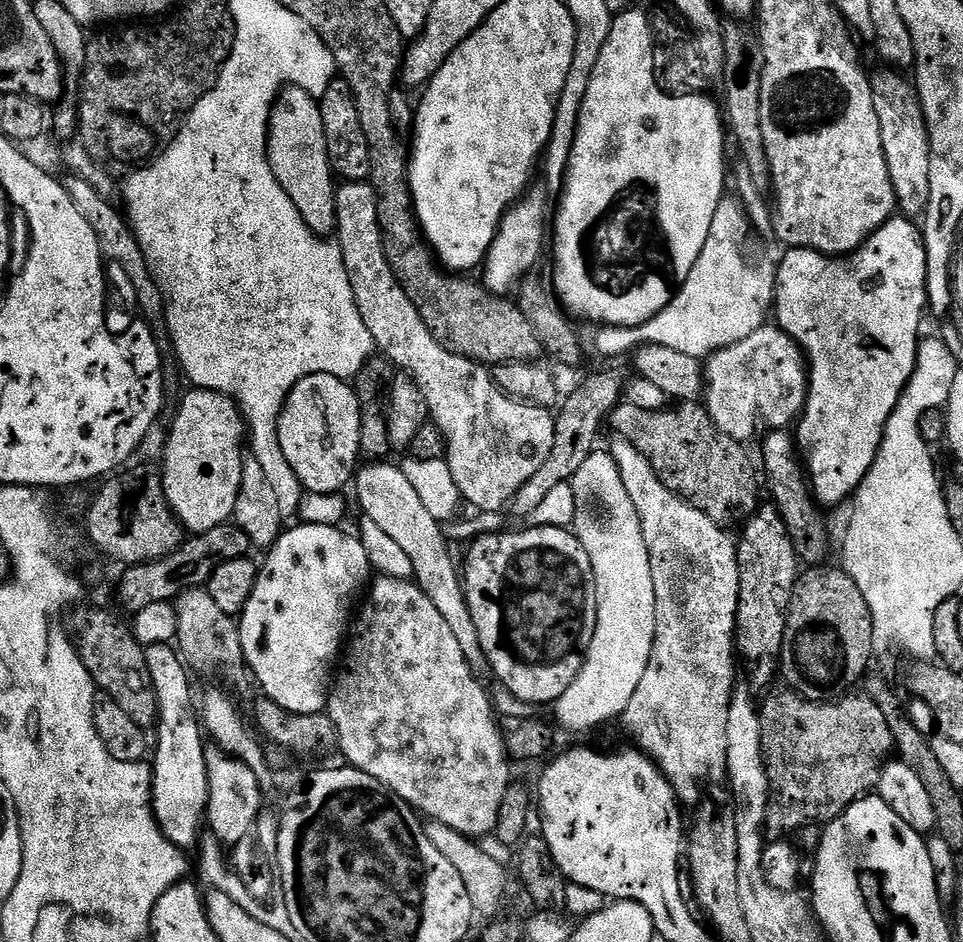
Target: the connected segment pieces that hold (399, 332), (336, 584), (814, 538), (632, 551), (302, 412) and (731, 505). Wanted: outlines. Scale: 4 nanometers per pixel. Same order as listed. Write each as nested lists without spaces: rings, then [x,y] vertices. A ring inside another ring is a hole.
[[[344,182],[337,187],[336,227],[342,258],[346,262],[346,274],[354,290],[354,302],[358,306],[358,314],[362,314],[362,322],[366,322],[366,330],[370,330],[373,345],[401,373],[413,376],[418,382],[426,398],[431,423],[436,424],[446,438],[446,459],[450,474],[454,474],[454,482],[458,482],[461,497],[467,503],[469,500],[481,513],[499,513],[499,508],[503,504],[505,507],[514,498],[514,494],[518,494],[518,490],[522,490],[522,486],[530,482],[534,474],[538,474],[542,462],[546,462],[550,449],[554,447],[555,415],[536,403],[512,399],[496,384],[493,373],[485,365],[475,364],[458,354],[450,354],[450,350],[446,350],[446,346],[442,346],[436,341],[434,334],[426,330],[422,314],[414,310],[414,302],[406,298],[402,286],[390,270],[390,262],[386,262],[382,234],[378,226],[378,202],[374,198],[371,183]]]
[[[300,522],[297,525],[297,528],[292,528],[289,532],[287,529],[267,549],[265,556],[268,557],[264,564],[262,560],[256,574],[254,594],[250,594],[250,602],[246,602],[238,623],[245,665],[250,669],[255,683],[256,680],[260,683],[263,695],[287,712],[314,714],[325,711],[334,665],[341,655],[342,645],[350,628],[352,603],[369,583],[370,565],[359,535],[352,533],[351,536],[350,533],[343,532],[343,527],[331,524],[318,526]]]
[[[772,430],[769,433],[764,440],[764,472],[768,475],[768,488],[772,491],[771,503],[786,522],[797,557],[808,566],[823,565],[824,520],[820,517],[821,509],[810,495],[806,469],[798,455],[795,439],[784,430]]]
[[[603,450],[592,452],[570,483],[576,495],[574,534],[586,550],[592,563],[592,573],[596,576],[596,629],[578,678],[574,678],[574,682],[570,682],[570,690],[556,700],[554,711],[555,723],[560,723],[566,731],[588,732],[592,724],[604,724],[615,716],[616,719],[623,717],[626,706],[630,706],[630,698],[634,698],[634,690],[638,690],[638,682],[642,682],[642,674],[646,674],[646,666],[650,662],[656,637],[656,603],[654,582],[650,578],[650,554],[642,538],[638,510],[634,510],[630,494],[626,494],[626,486],[622,486],[622,474],[618,474],[618,466],[611,455]],[[592,496],[597,496],[604,507],[604,524],[599,524],[592,513]]]
[[[328,372],[308,375],[306,378],[300,379],[299,382],[292,387],[291,393],[288,395],[287,402],[283,406],[283,412],[279,416],[279,441],[282,445],[282,452],[285,455],[287,462],[293,467],[294,472],[299,478],[300,484],[303,485],[307,493],[341,493],[344,490],[342,488],[347,483],[349,485],[353,481],[353,478],[358,470],[358,463],[360,460],[361,407],[358,406],[358,398],[355,387],[350,385],[347,381],[339,379],[337,376],[331,375]]]
[[[623,402],[616,405],[610,413],[610,424],[619,439],[630,442],[646,462],[650,462],[656,477],[674,494],[678,494],[687,504],[693,504],[702,510],[715,524],[729,526],[737,520],[743,522],[756,511],[756,476],[748,465],[748,456],[744,453],[745,445],[722,434],[714,426],[706,408],[696,402],[684,402],[679,406],[669,406],[658,410],[638,410]]]

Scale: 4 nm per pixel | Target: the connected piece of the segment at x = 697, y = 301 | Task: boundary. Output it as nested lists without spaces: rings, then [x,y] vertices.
[[[725,195],[718,210],[714,210],[714,222],[710,222],[710,234],[690,278],[678,289],[672,301],[639,328],[614,328],[604,326],[596,336],[596,348],[604,356],[615,352],[628,352],[646,345],[657,344],[678,350],[678,354],[690,354],[707,358],[731,344],[750,338],[754,330],[765,327],[774,304],[774,268],[766,261],[752,256],[748,249],[748,212],[732,197]]]

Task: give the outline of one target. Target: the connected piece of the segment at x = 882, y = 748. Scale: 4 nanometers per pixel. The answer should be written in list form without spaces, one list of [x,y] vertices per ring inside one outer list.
[[[776,686],[764,698],[764,704],[762,700],[758,708],[762,726],[762,754],[770,784],[764,826],[773,837],[791,837],[800,827],[808,824],[827,825],[829,820],[838,819],[854,801],[877,787],[880,771],[893,755],[896,743],[890,734],[890,726],[886,726],[882,710],[878,710],[869,696],[845,694],[821,702],[807,700],[790,687]]]

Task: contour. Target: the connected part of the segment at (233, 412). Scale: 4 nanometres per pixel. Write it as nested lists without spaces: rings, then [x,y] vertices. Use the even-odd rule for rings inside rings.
[[[193,387],[191,391],[185,394],[180,413],[173,418],[168,441],[164,444],[162,479],[164,497],[168,500],[172,515],[189,533],[199,534],[214,530],[214,526],[219,524],[229,523],[236,515],[238,490],[242,486],[242,466],[246,459],[245,449],[244,452],[240,449],[246,444],[246,420],[232,397],[205,388]]]

